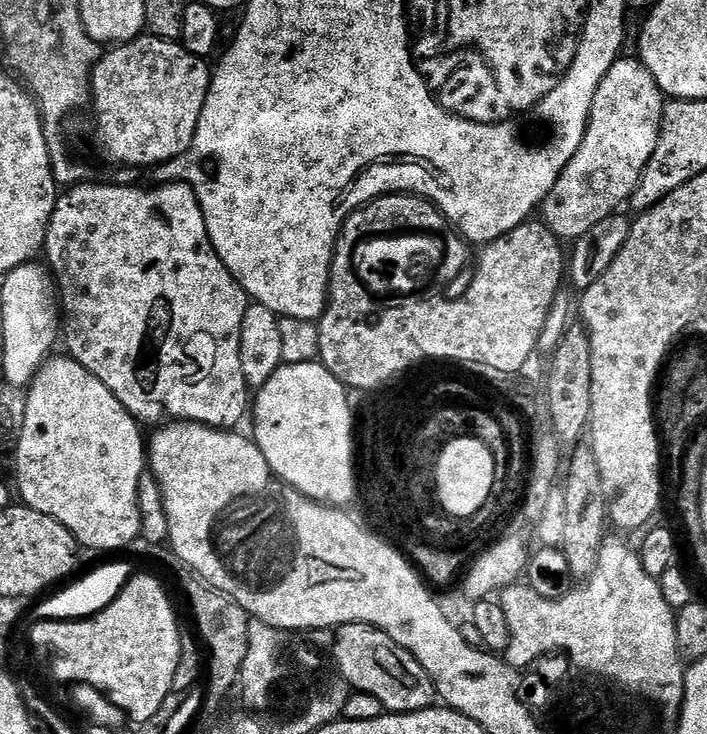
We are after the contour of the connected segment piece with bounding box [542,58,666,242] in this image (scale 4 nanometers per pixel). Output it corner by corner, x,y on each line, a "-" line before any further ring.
624,59
615,60
602,78
592,99
592,109
588,112
588,126
584,130
582,142
575,152
567,157
568,165
565,168
563,165
559,169
551,188
544,195
543,223
547,224
561,241
575,241
585,226
591,226
596,221
603,220
605,216
615,213
619,209
616,207
623,200
625,203
631,197
636,191
636,183
640,180
640,174
660,137
660,123
664,117
666,97
654,82
650,70
646,70
646,66
640,63
639,59

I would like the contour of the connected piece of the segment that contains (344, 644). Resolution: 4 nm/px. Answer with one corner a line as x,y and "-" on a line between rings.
341,624
335,629
334,636
336,641
332,644
332,656
340,671
339,679
349,689
374,694
374,698
378,698
384,709
392,714
431,709
435,705
433,703
437,703
436,687
430,674
426,674
415,658
382,629
369,624

